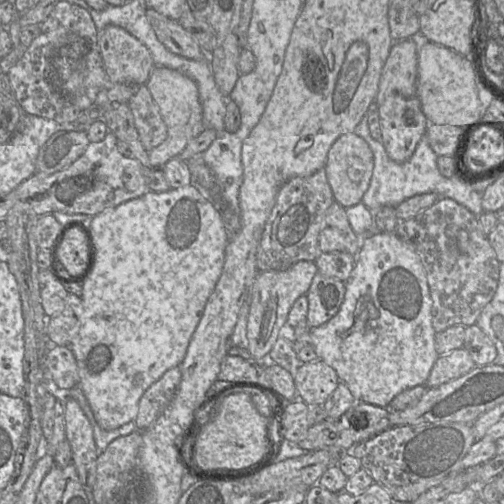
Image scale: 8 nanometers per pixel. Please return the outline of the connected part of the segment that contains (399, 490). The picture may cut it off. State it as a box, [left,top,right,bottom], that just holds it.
[348,422,476,503]

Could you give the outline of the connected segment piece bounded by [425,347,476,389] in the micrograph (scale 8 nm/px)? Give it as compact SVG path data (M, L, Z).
M463 347L440 355L433 365L425 386L430 389L458 379L476 367L470 353Z

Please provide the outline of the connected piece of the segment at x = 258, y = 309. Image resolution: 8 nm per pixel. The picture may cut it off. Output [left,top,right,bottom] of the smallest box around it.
[246,261,318,360]

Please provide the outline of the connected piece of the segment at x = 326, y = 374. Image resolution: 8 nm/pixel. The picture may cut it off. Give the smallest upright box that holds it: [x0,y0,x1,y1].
[294,359,340,406]

